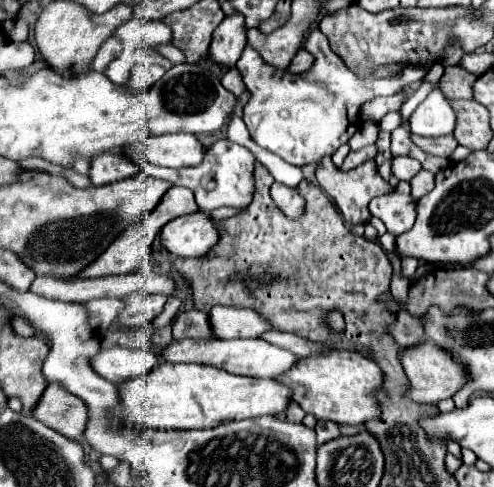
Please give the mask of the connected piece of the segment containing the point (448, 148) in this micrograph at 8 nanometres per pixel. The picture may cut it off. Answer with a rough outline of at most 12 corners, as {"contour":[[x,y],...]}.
{"contour":[[411,133],[411,141],[427,155],[449,157],[457,147],[453,135],[427,139]]}

